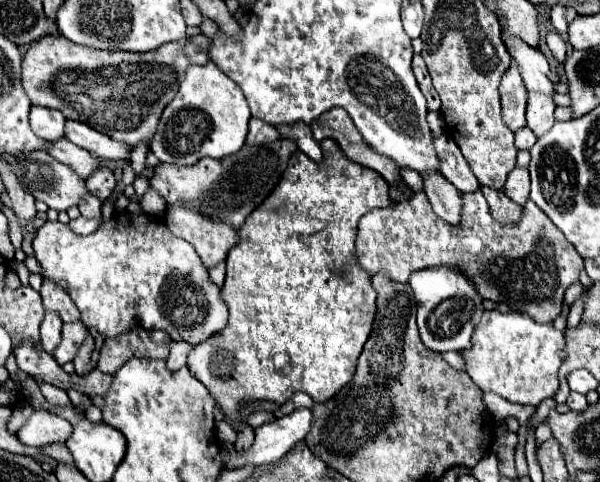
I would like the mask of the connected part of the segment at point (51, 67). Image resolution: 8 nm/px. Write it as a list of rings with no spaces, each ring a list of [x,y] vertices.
[[[46,35],[46,37],[34,41],[22,57],[22,87],[24,87],[26,95],[30,97],[32,105],[54,107],[54,109],[62,111],[66,119],[86,123],[92,129],[106,133],[112,139],[126,141],[128,145],[134,147],[140,141],[150,143],[152,135],[156,133],[158,119],[160,119],[166,103],[170,103],[174,99],[178,85],[186,73],[186,67],[190,63],[206,65],[208,45],[210,45],[210,39],[206,35],[196,35],[196,37],[186,37],[184,41],[166,43],[150,53],[128,53],[128,51],[108,53],[108,51],[76,45],[62,35],[58,35],[58,37]]]

